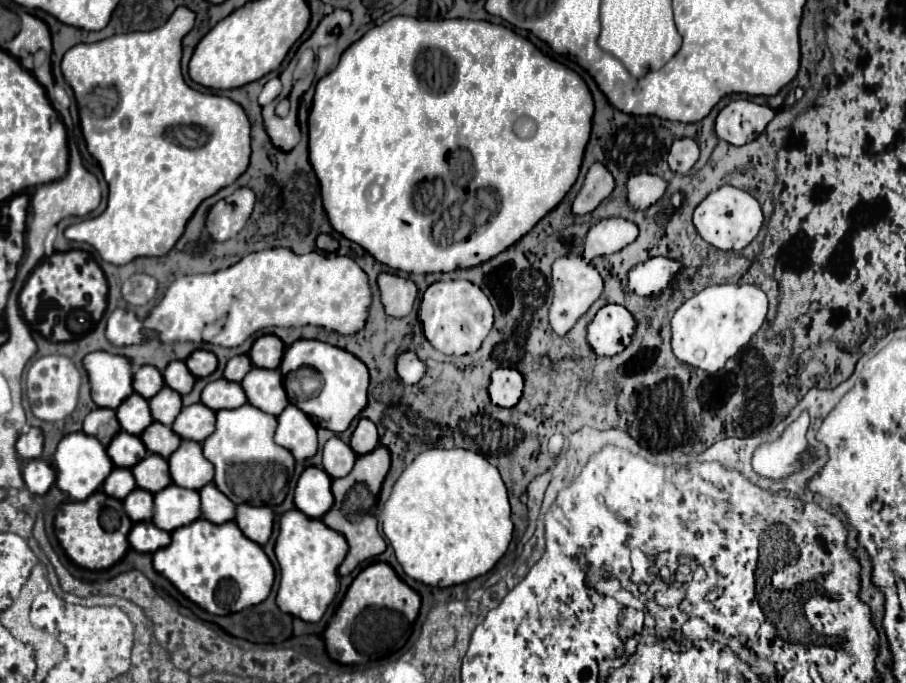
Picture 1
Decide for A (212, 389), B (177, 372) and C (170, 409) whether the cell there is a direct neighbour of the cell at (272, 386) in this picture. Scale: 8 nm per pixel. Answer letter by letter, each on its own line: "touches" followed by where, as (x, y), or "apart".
A: touches (244, 391)
B: apart
C: apart

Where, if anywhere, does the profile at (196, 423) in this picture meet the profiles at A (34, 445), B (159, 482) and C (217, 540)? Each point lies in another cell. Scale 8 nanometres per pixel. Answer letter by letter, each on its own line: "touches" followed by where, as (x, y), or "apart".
A: apart
B: apart
C: apart

